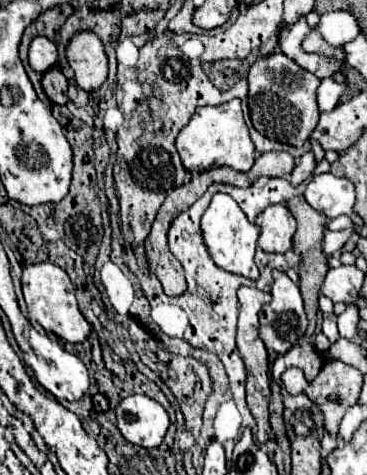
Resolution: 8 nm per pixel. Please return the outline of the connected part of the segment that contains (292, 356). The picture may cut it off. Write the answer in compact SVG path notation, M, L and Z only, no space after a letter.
M305 343L305 345L295 345L291 351L279 355L279 357L275 359L273 369L271 369L275 381L281 381L281 375L283 375L289 367L301 369L301 371L305 373L305 379L311 381L311 379L315 379L315 375L317 375L319 369L323 367L323 359L321 359L321 355L317 355L317 351L315 351L313 345L307 345L307 343Z

